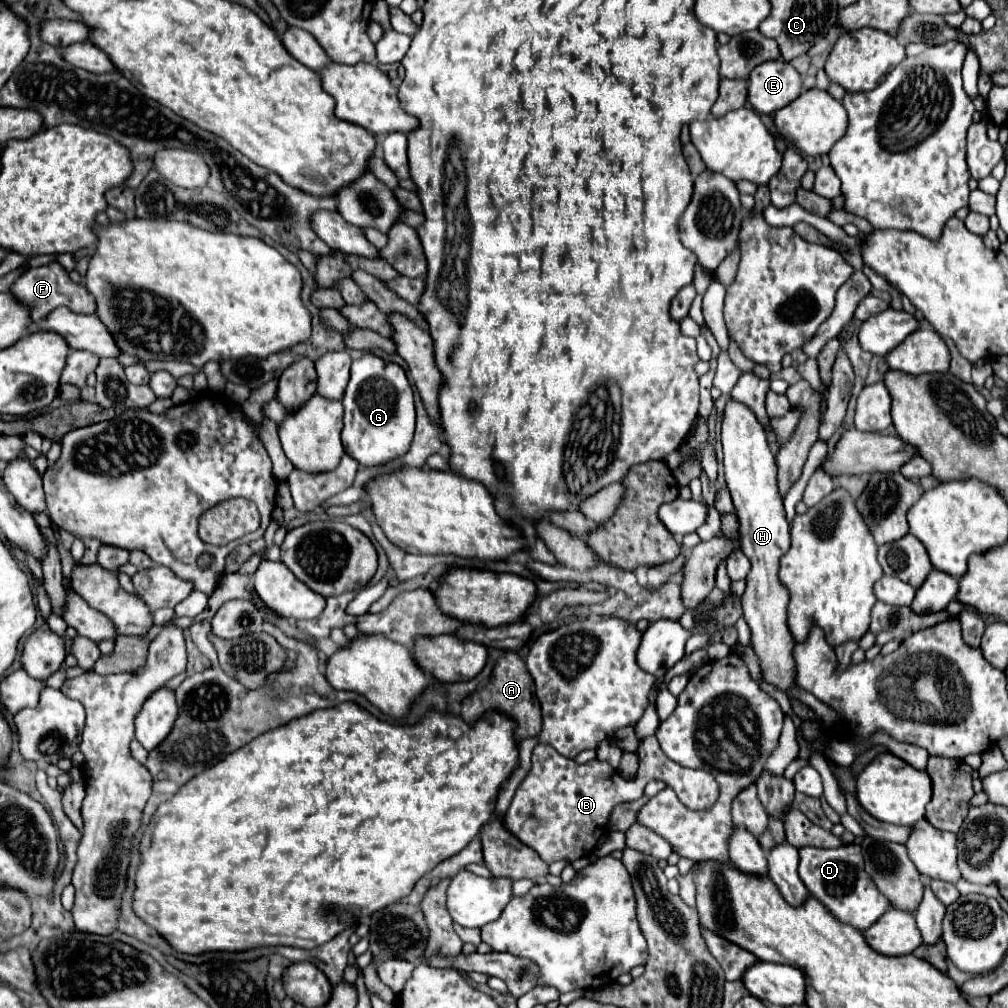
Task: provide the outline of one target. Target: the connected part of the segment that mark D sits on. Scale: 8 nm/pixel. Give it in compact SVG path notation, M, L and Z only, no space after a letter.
M841 845L837 849L799 849L799 877L813 897L817 897L841 923L853 925L861 931L871 927L891 905L889 899L877 889L873 879L863 869L861 847Z

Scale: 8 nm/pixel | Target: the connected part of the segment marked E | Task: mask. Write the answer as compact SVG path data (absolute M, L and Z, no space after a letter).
M785 61L761 63L749 75L749 103L757 113L771 115L797 99L799 93L799 73Z

